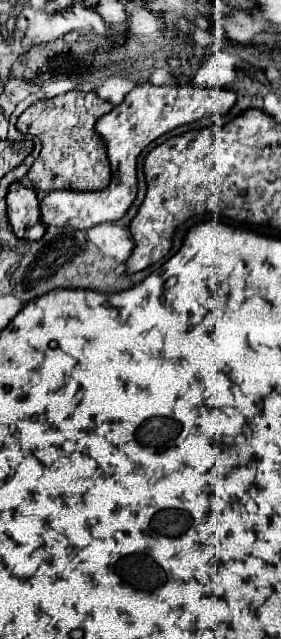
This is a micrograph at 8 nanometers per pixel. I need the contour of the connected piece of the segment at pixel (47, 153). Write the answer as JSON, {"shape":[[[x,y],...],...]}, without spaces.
{"shape":[[[72,90],[52,100],[40,100],[20,114],[16,128],[38,136],[42,142],[42,152],[28,172],[34,190],[102,190],[110,184],[112,170],[106,156],[106,146],[96,134],[94,124],[112,108],[114,106],[102,100],[96,92]]]}

